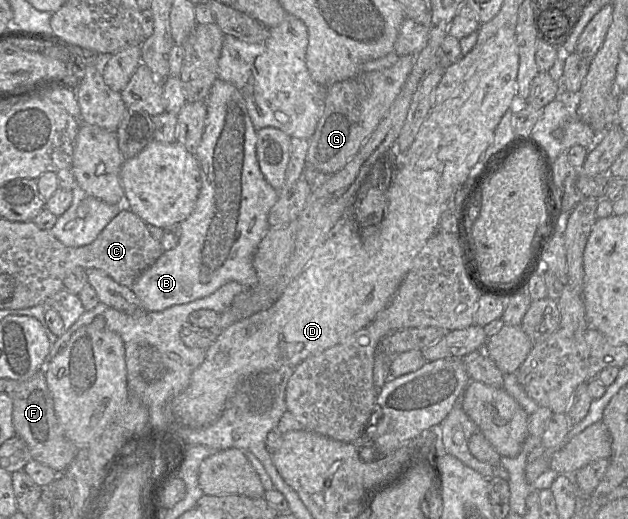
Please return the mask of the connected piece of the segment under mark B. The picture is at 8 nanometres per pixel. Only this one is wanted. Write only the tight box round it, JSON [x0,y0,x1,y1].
[130,78,279,312]

